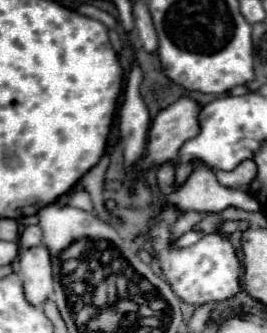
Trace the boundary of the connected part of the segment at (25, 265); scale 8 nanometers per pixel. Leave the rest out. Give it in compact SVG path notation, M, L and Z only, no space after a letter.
M43 244L35 248L23 248L19 254L19 266L27 300L31 304L45 302L53 292L49 250Z

